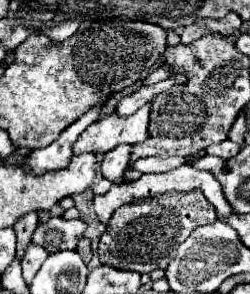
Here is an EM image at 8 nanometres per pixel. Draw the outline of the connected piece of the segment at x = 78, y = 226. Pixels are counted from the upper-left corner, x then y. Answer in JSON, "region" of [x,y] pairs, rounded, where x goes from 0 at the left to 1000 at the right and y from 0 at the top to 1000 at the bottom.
{"region":[[[200,741],[160,762],[128,803],[128,823],[152,823],[184,844],[184,857],[240,850],[304,850],[320,810],[336,803],[344,762],[328,748],[264,748],[264,741]]]}

